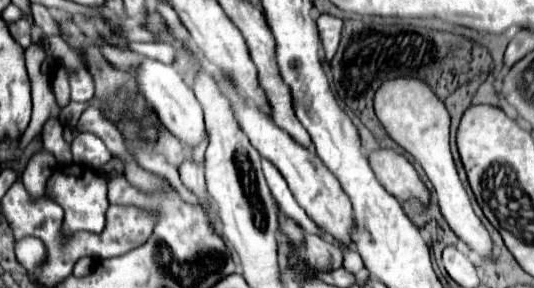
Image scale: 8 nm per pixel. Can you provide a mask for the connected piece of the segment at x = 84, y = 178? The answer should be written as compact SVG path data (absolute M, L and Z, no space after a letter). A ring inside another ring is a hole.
M77 164L61 166L49 178L46 194L51 194L65 210L65 222L63 222L63 230L61 230L63 236L73 236L75 232L81 232L81 230L95 232L95 234L103 232L109 200L107 200L107 180L101 174L95 174L87 166L77 166ZM79 216L81 216L81 222L75 222Z

